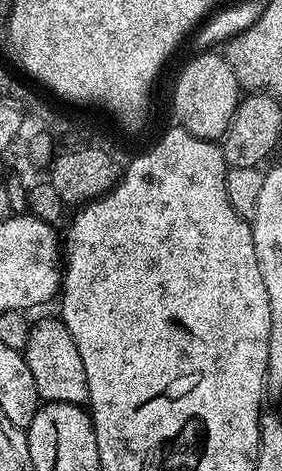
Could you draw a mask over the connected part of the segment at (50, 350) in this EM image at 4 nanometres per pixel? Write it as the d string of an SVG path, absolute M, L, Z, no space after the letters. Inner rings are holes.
M44 318L31 327L26 356L28 367L34 376L37 395L44 402L61 402L67 406L80 408L88 401L86 368L82 368L82 356L78 356L78 344L74 344L63 321L53 318Z

